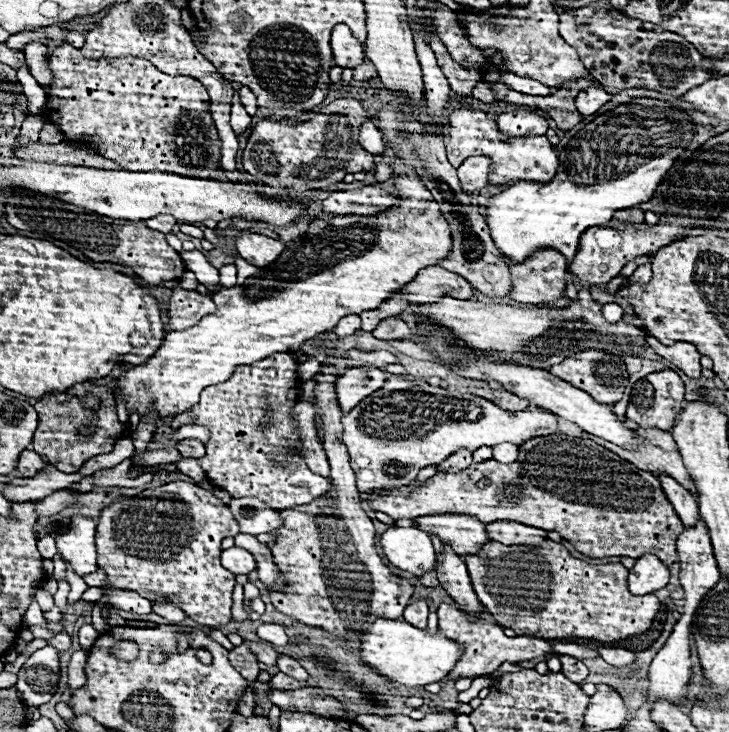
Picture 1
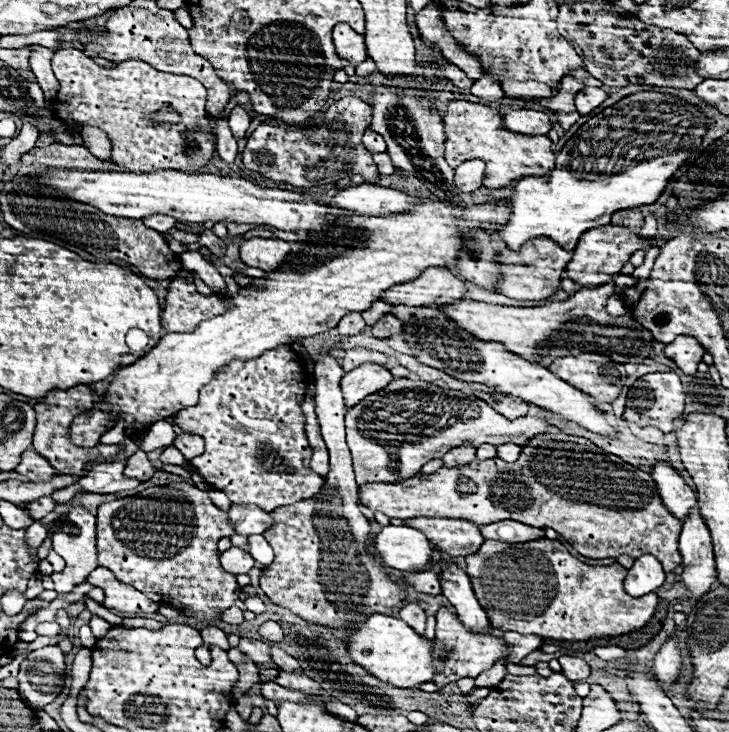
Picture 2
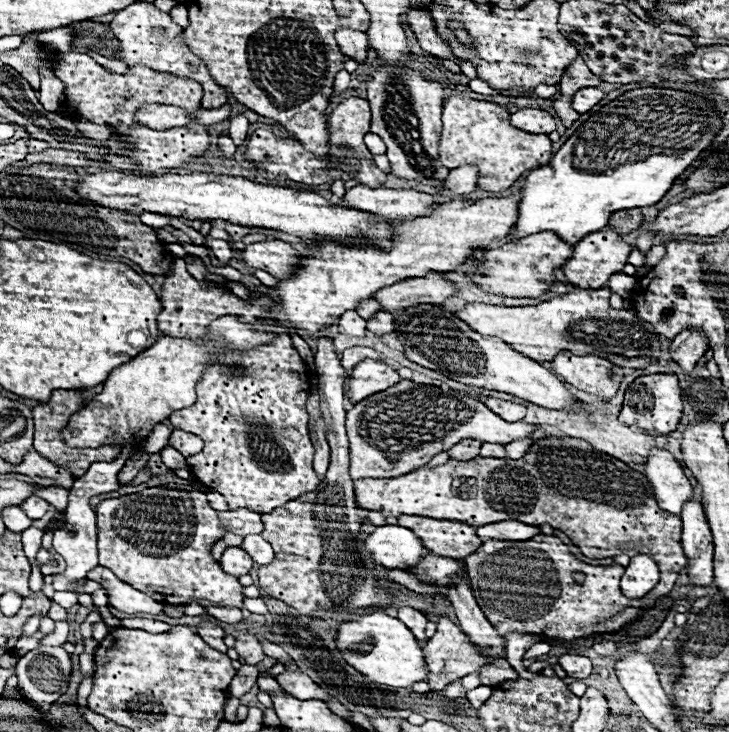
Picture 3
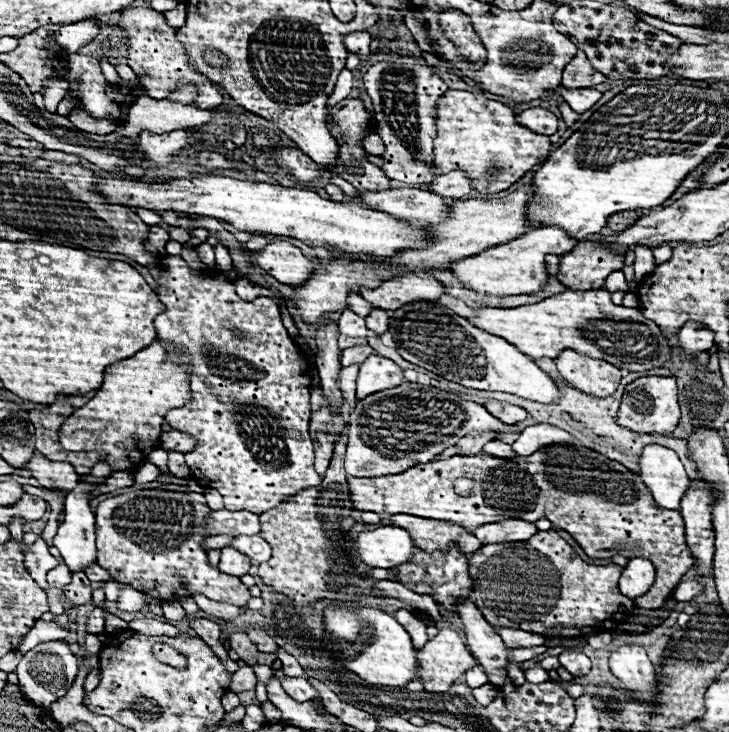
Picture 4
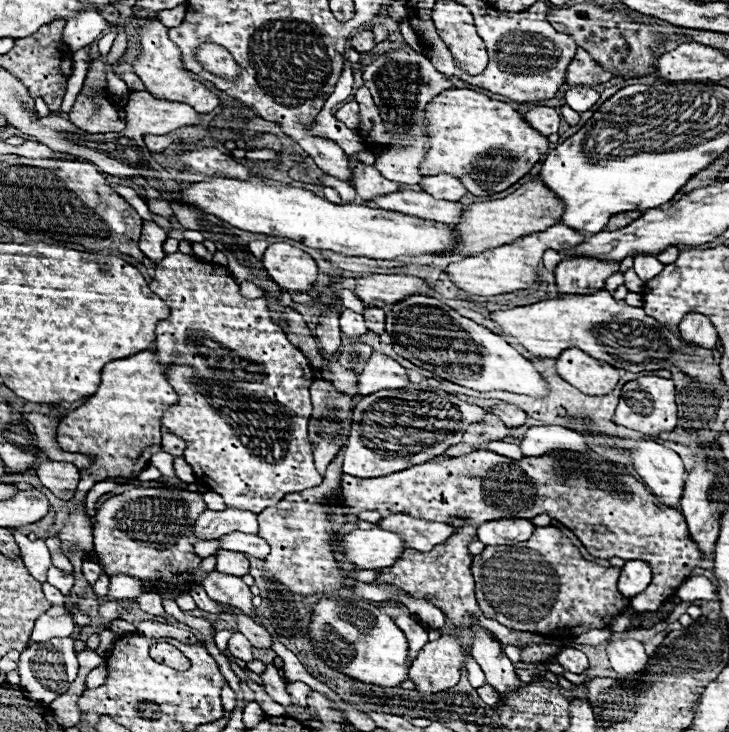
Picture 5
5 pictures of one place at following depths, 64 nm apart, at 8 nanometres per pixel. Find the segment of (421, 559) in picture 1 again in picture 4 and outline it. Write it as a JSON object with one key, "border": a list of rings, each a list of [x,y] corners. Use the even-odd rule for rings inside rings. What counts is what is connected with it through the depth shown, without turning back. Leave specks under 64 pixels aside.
{"border":[[[382,526],[376,530],[358,532],[356,552],[358,560],[370,568],[394,568],[412,558],[414,544],[406,530]]]}

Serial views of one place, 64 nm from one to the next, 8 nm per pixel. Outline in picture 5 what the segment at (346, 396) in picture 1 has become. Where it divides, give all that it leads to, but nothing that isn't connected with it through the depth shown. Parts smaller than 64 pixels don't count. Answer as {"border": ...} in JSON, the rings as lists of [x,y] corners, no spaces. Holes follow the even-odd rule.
{"border":[[[374,352],[364,372],[360,374],[360,396],[378,390],[394,390],[408,386],[408,370],[386,354]]]}

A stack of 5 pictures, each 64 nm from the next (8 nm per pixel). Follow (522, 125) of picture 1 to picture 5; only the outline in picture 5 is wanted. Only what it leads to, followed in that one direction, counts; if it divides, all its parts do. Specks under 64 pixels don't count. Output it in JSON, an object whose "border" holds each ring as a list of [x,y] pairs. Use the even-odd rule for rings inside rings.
{"border":[[[536,106],[524,118],[534,130],[538,130],[544,136],[556,134],[558,126],[560,126],[560,116],[556,114],[554,108],[548,108],[548,106]]]}

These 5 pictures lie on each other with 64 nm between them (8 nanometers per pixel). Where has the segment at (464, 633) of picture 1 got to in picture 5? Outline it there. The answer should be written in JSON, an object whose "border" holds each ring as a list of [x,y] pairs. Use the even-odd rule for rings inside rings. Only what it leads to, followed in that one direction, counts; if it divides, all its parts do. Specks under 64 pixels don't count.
{"border":[[[452,636],[428,642],[412,660],[408,680],[414,682],[418,694],[436,694],[458,684],[464,652]]]}

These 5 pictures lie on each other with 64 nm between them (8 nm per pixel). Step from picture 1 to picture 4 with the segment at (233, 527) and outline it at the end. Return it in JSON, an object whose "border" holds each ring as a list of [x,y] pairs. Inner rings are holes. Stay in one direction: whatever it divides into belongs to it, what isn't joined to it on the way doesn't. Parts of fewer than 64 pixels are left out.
{"border":[[[136,490],[120,494],[100,502],[96,508],[96,548],[98,548],[98,566],[108,570],[114,580],[128,582],[144,594],[158,596],[162,600],[178,600],[194,594],[204,594],[210,600],[234,604],[238,608],[248,608],[250,592],[248,586],[240,582],[238,576],[226,576],[218,568],[208,566],[208,556],[200,548],[200,542],[206,538],[202,534],[202,522],[210,514],[204,494],[198,492],[170,492],[170,490]]]}

